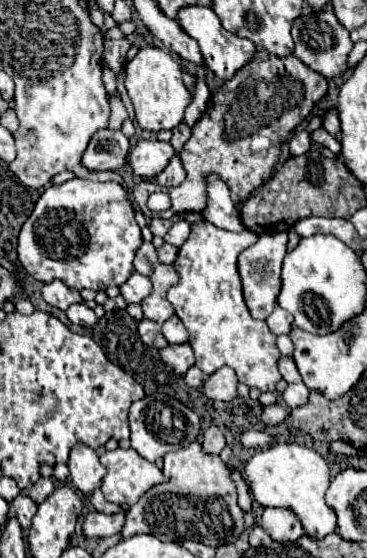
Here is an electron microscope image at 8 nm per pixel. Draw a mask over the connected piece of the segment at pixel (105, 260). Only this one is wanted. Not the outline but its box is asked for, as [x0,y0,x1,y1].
[19,179,141,291]

